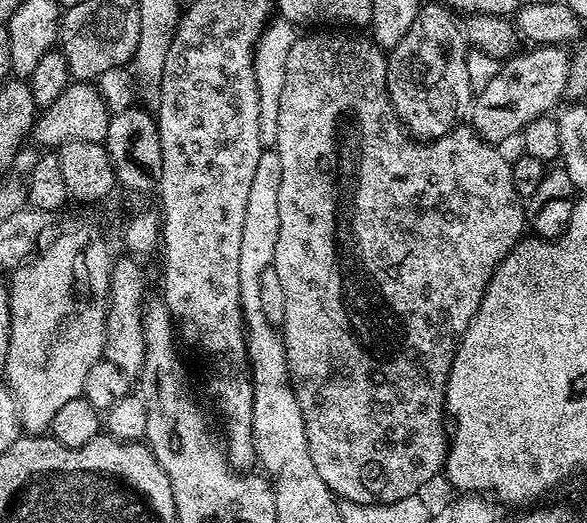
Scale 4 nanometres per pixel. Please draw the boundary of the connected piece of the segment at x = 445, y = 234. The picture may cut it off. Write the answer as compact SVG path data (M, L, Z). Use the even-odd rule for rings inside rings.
M307 32L304 36L296 37L293 48L289 50L289 56L285 63L285 84L282 85L282 93L277 113L277 136L273 148L281 156L281 193L277 195L277 209L281 216L281 228L277 232L277 252L273 263L277 277L281 280L282 295L285 296L284 320L281 325L281 337L285 356L287 357L287 372L291 379L291 386L295 389L297 404L301 404L301 416L305 420L305 432L309 440L309 452L313 456L313 468L317 468L317 476L325 480L325 484L331 489L336 499L344 502L356 502L361 505L387 505L393 501L403 500L407 496L418 495L426 482L435 478L435 473L444 469L447 460L447 447L449 445L449 426L445 421L447 409L447 377L451 371L451 365L455 359L455 349L459 347L459 340L469 328L473 316L479 311L481 300L487 291L489 280L493 272L499 267L499 261L524 237L525 227L529 222L529 214L525 209L524 199L520 198L517 188L513 184L511 175L511 162L503 159L503 154L498 145L484 140L470 124L460 124L450 130L445 136L433 138L430 141L416 140L407 133L407 127L399 121L395 115L395 109L391 103L391 97L387 91L387 54L382 46L375 45L370 37L350 38L347 34L315 34L319 32Z

